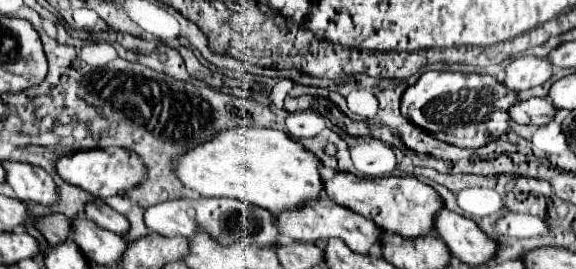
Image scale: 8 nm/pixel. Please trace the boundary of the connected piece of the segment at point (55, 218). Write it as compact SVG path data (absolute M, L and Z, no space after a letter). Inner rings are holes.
M51 213L45 217L35 219L35 227L43 233L43 237L47 239L49 245L59 245L65 239L71 237L71 227L69 227L69 219L61 213Z

